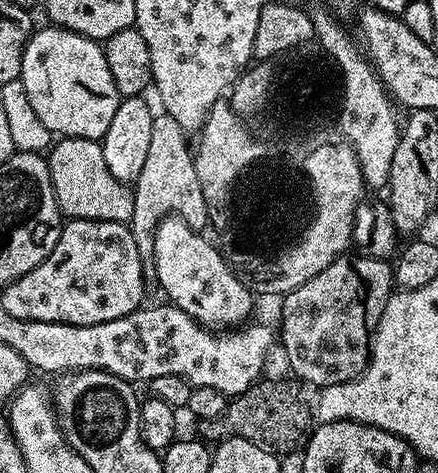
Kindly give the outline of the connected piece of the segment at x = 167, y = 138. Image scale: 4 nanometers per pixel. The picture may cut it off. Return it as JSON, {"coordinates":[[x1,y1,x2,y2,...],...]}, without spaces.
{"coordinates":[[164,113,154,114,147,162,144,163,137,182,131,187,135,213,131,213,131,221,127,226,133,232,143,273,149,281,156,280,157,277,153,264,153,234,163,220,171,215,178,215,180,219,187,221,187,225,191,225,191,229,200,232,210,226,209,203,203,197,203,189,195,171,194,148,185,139,188,139,187,133,181,128,179,121,175,121,175,117]]}

